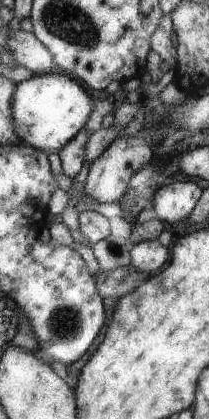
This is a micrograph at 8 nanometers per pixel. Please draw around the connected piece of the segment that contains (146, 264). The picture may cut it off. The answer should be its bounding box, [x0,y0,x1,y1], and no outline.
[130,240,170,273]

